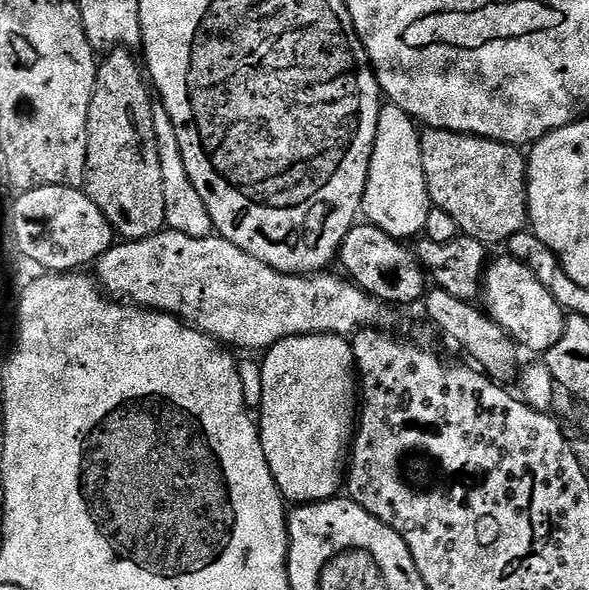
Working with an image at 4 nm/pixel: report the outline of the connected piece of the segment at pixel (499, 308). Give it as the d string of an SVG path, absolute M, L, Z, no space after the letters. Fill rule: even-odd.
M501 255L487 266L482 282L482 305L489 317L512 336L517 345L545 355L562 339L566 314L563 307L538 283L534 271L512 257Z

